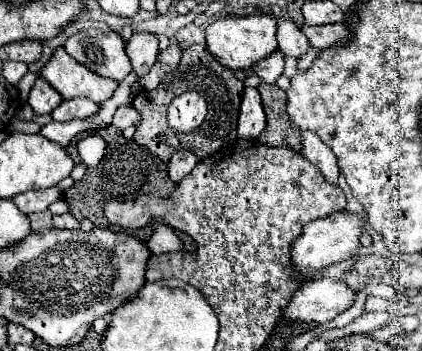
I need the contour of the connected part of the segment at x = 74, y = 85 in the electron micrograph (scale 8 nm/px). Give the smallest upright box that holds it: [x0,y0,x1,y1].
[39,47,117,103]

